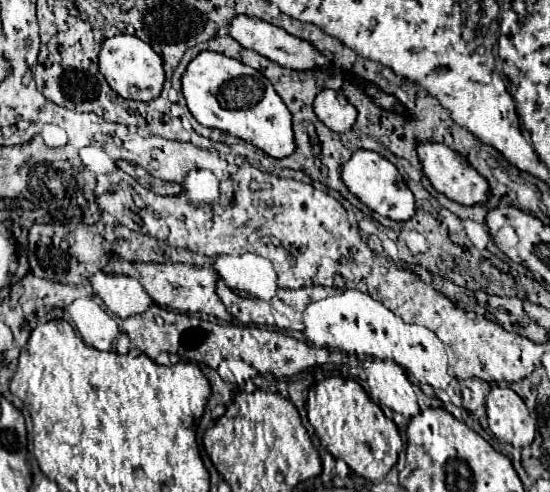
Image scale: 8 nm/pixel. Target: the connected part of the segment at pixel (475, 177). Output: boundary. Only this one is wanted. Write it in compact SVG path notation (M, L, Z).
M419 143L419 147L415 147L417 151L417 157L419 157L419 163L423 167L423 173L427 175L427 179L431 181L431 185L447 195L449 199L457 201L457 203L463 203L463 205L475 205L475 203L483 203L485 197L487 197L487 181L469 165L469 161L459 155L457 151L449 149L447 145L443 143Z

